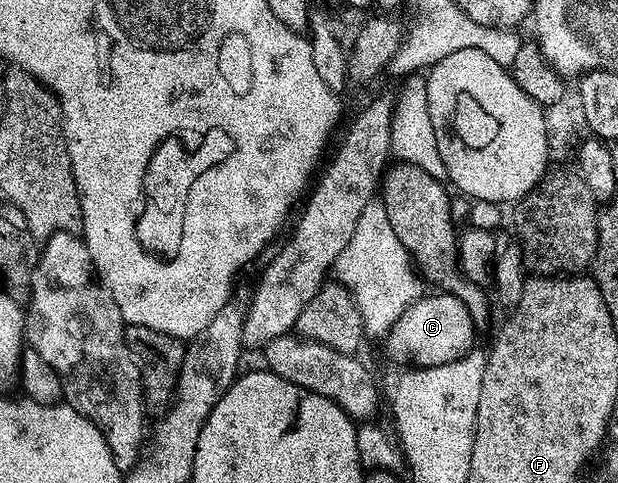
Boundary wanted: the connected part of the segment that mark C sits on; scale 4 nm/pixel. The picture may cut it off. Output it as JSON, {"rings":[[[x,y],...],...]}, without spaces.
{"rings":[[[448,294],[422,295],[398,318],[395,326],[383,337],[385,352],[397,364],[409,364],[419,368],[446,366],[472,353],[475,329],[467,306],[459,298]]]}

